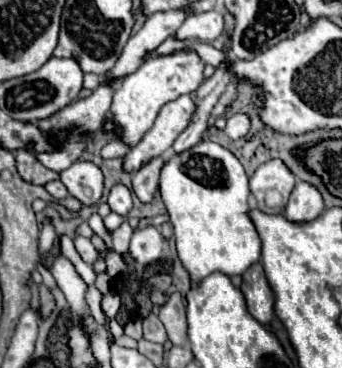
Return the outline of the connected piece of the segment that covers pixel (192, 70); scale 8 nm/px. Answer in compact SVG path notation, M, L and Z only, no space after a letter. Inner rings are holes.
M181 49L179 53L169 53L167 57L149 57L135 73L127 75L121 87L117 87L111 105L113 121L123 127L123 141L129 147L135 145L143 137L143 133L147 133L153 127L159 109L167 101L175 101L181 95L197 91L197 87L205 79L203 71L205 71L203 59L193 49Z

